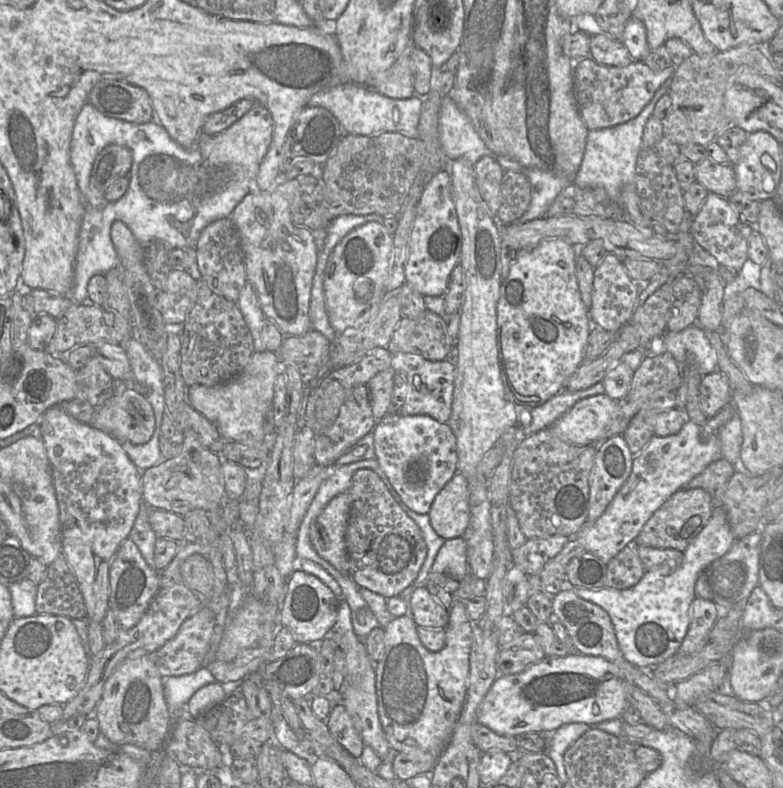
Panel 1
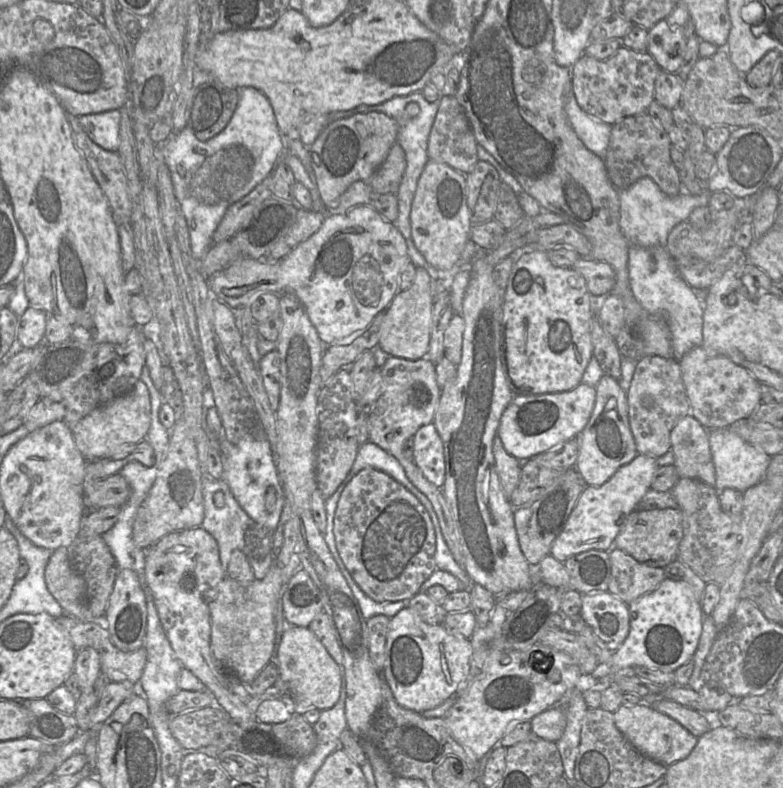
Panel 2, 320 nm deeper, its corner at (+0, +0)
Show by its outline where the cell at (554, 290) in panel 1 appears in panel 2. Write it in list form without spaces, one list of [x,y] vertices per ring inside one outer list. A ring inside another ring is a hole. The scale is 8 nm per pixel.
[[[535,250],[523,254],[518,261],[513,263],[502,306],[501,362],[504,375],[514,395],[540,395],[570,391],[581,383],[583,373],[593,355],[591,343],[592,297],[582,275],[572,269],[572,267],[556,267],[552,265],[546,251]]]

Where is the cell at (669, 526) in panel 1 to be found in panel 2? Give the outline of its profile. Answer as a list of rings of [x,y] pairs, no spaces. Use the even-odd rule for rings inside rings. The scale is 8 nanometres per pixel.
[[[678,508],[634,510],[622,521],[614,547],[623,550],[638,562],[654,561],[658,567],[665,568],[677,559],[682,536],[682,513]]]

